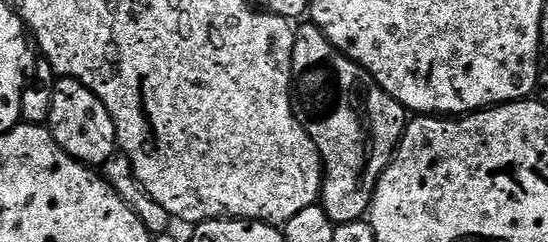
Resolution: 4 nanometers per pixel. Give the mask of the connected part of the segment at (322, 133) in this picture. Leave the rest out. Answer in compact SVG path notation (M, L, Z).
M312 24L298 25L293 35L293 112L301 127L311 136L315 148L321 153L321 165L325 168L325 184L321 188L320 205L335 224L360 222L373 205L373 194L381 179L381 173L393 161L407 125L407 111L346 54L341 54L327 40L323 31Z

